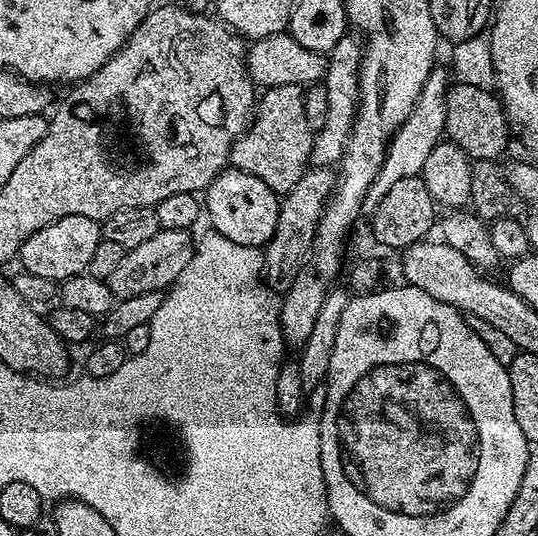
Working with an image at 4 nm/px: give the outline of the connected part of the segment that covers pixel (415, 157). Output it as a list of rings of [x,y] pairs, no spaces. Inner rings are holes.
[[[434,68],[422,86],[422,92],[406,120],[396,129],[396,134],[388,141],[388,150],[384,154],[382,164],[378,168],[378,176],[370,184],[364,197],[364,210],[371,212],[382,204],[386,192],[398,184],[403,178],[414,178],[419,175],[420,169],[426,164],[430,152],[434,152],[436,145],[445,137],[446,124],[446,96],[450,85],[450,74],[447,69]]]

